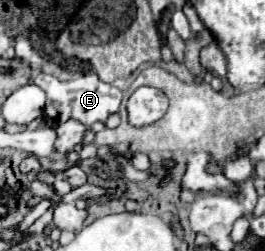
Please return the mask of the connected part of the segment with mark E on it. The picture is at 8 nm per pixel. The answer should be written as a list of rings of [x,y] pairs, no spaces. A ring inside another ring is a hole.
[[[87,72],[83,76],[79,76],[77,80],[71,82],[59,82],[57,78],[49,76],[49,74],[37,74],[33,80],[39,88],[45,90],[47,94],[47,106],[45,106],[45,120],[51,120],[51,126],[57,126],[61,122],[67,120],[79,120],[85,126],[93,126],[95,122],[105,122],[107,116],[115,114],[121,106],[123,100],[123,92],[113,86],[113,84],[105,84],[97,78],[95,72]]]

